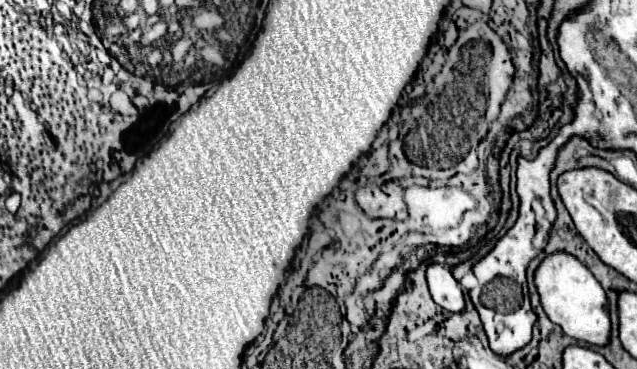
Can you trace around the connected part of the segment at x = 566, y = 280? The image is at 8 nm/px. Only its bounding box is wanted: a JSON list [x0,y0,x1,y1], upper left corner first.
[534,254,610,346]

